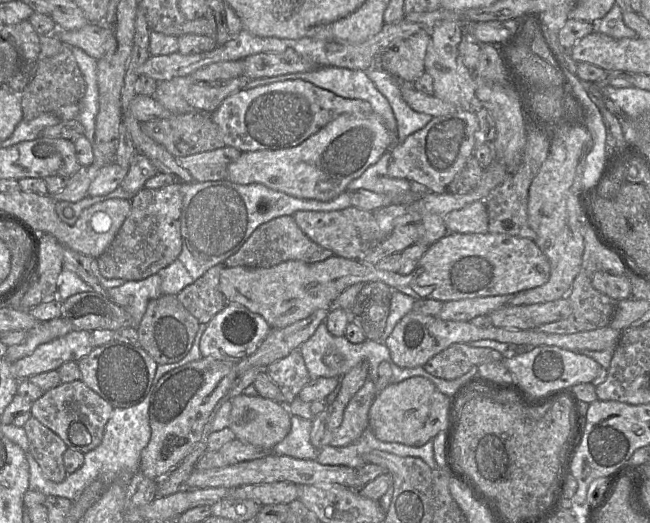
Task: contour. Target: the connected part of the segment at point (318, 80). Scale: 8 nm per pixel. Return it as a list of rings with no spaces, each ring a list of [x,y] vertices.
[[[319,67],[310,72],[292,73],[274,77],[265,77],[249,80],[244,89],[250,89],[258,86],[268,85],[276,82],[289,80],[302,80],[314,84],[317,87],[331,91],[332,93],[347,99],[359,99],[367,101],[376,116],[380,118],[384,126],[393,136],[393,146],[398,143],[397,140],[397,122],[388,100],[376,88],[374,83],[367,76],[366,71],[352,70],[348,68],[337,67]]]

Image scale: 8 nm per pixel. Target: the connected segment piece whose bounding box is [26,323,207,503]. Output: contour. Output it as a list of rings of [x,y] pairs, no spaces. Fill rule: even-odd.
[[[200,323],[193,345],[184,358],[174,363],[157,365],[151,388],[143,401],[128,408],[113,408],[112,415],[105,426],[102,442],[93,450],[84,453],[82,466],[75,472],[67,474],[62,482],[56,483],[47,479],[42,474],[38,464],[28,449],[26,459],[29,467],[29,489],[39,491],[45,496],[64,497],[73,503],[95,479],[100,479],[106,484],[112,484],[111,482],[117,479],[114,482],[126,482],[127,484],[132,479],[133,474],[137,473],[140,454],[150,440],[149,408],[156,385],[166,373],[189,362],[199,360],[202,357],[200,352],[200,339],[206,329],[206,325],[207,324]]]

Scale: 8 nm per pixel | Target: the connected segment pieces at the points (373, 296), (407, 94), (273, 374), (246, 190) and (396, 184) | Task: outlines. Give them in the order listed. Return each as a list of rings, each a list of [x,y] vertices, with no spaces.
[[[383,282],[366,283],[349,310],[351,319],[363,330],[366,339],[378,341],[389,315],[392,290]]]
[[[399,82],[403,100],[416,112],[437,117],[453,113],[457,110],[453,104],[439,99],[434,94],[422,93],[416,90],[411,83]]]
[[[298,349],[268,365],[265,371],[280,388],[284,405],[289,405],[311,380],[303,356]]]
[[[228,179],[182,183],[181,215],[182,250],[179,260],[196,280],[208,269],[223,264],[236,253],[254,230],[280,216],[293,216],[297,211],[335,211],[352,206],[348,192],[329,202],[300,199],[272,190],[262,184],[240,185]]]
[[[386,151],[375,164],[348,184],[347,191],[365,189],[379,194],[397,194],[410,190],[410,181],[387,175],[390,158],[390,152]]]

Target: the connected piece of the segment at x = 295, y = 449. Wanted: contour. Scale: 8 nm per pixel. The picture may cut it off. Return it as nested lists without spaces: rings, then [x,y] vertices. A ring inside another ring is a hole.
[[[290,416],[290,431],[275,446],[271,453],[303,460],[316,460],[319,450],[310,441],[312,421],[302,417]]]

